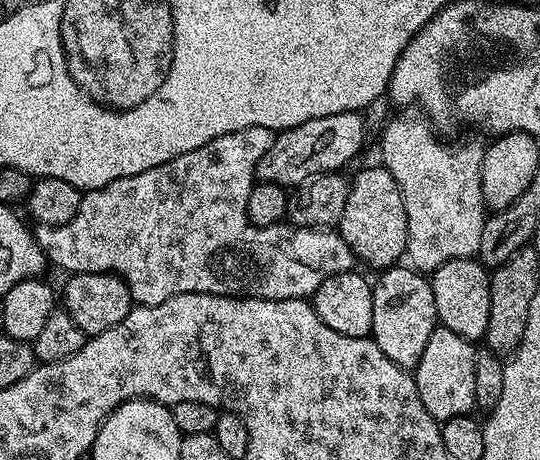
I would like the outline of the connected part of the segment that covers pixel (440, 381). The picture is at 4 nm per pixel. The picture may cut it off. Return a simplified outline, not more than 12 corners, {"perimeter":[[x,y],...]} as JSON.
{"perimeter":[[437,326],[414,375],[437,422],[469,415],[473,341]]}

